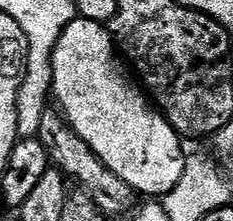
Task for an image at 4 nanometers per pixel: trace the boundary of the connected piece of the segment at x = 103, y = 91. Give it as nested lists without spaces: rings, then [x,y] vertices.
[[[78,17],[71,21],[71,25],[67,25],[67,29],[63,29],[53,54],[51,95],[61,114],[75,129],[75,133],[79,133],[79,137],[83,137],[83,141],[91,145],[91,149],[101,158],[103,165],[111,169],[111,173],[127,181],[127,185],[131,185],[134,191],[142,196],[149,195],[145,197],[163,197],[168,191],[173,191],[175,185],[179,185],[179,177],[183,177],[187,158],[187,152],[181,148],[182,136],[178,135],[177,130],[165,120],[165,116],[155,109],[146,92],[135,82],[106,24]]]

